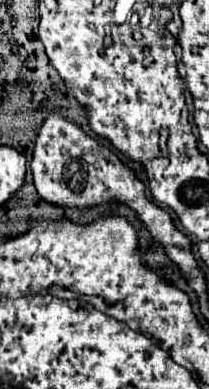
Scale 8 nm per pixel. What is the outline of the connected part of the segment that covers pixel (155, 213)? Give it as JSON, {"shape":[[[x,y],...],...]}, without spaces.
{"shape":[[[61,111],[47,113],[35,139],[31,171],[33,171],[33,183],[37,187],[37,193],[41,195],[41,199],[49,203],[83,209],[109,201],[111,197],[127,203],[139,215],[145,227],[151,231],[153,239],[165,247],[165,251],[167,251],[167,243],[191,243],[173,225],[171,215],[147,199],[145,185],[137,177],[137,173],[131,167],[127,167],[113,151],[109,151],[109,147],[85,135],[77,123],[65,119]]]}

